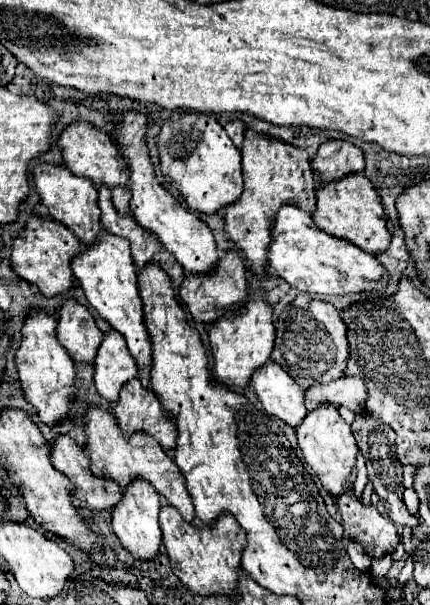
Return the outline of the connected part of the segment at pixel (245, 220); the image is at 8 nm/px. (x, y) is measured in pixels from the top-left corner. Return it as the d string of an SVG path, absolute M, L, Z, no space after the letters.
M246 129L242 151L242 173L244 173L244 191L238 201L224 207L224 231L238 249L246 253L252 263L252 271L262 275L266 271L266 247L270 243L270 227L280 205L292 203L300 209L314 213L316 209L316 181L314 171L310 169L310 157L306 149L294 147L282 139L274 139L264 133L254 133Z

